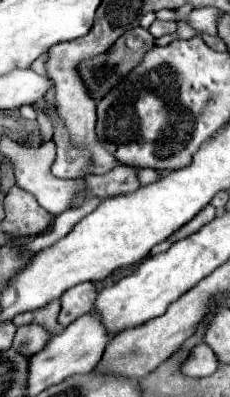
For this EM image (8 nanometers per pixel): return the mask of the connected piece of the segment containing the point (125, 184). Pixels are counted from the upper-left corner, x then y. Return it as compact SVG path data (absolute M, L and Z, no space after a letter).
M116 165L114 171L108 171L106 175L86 175L84 181L86 181L86 189L72 199L72 207L82 207L92 197L108 199L136 191L140 187L136 179L136 169L128 165Z

